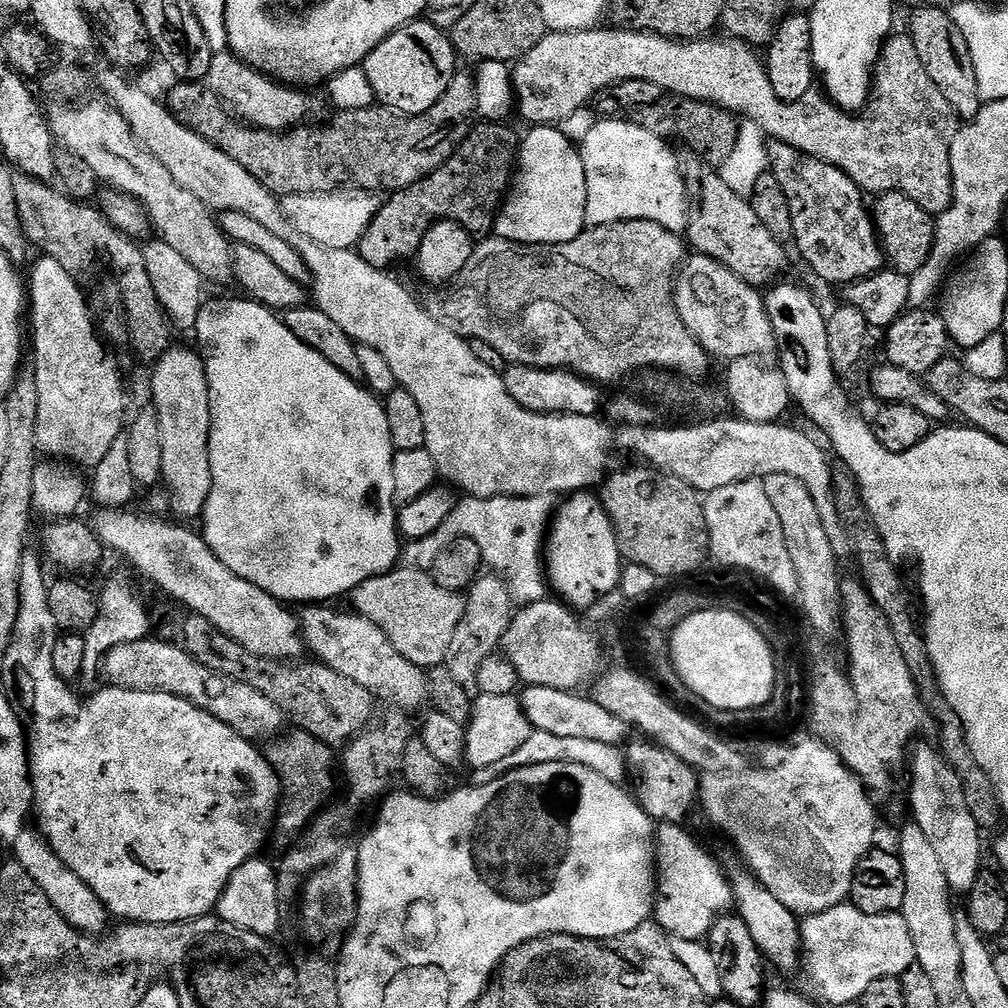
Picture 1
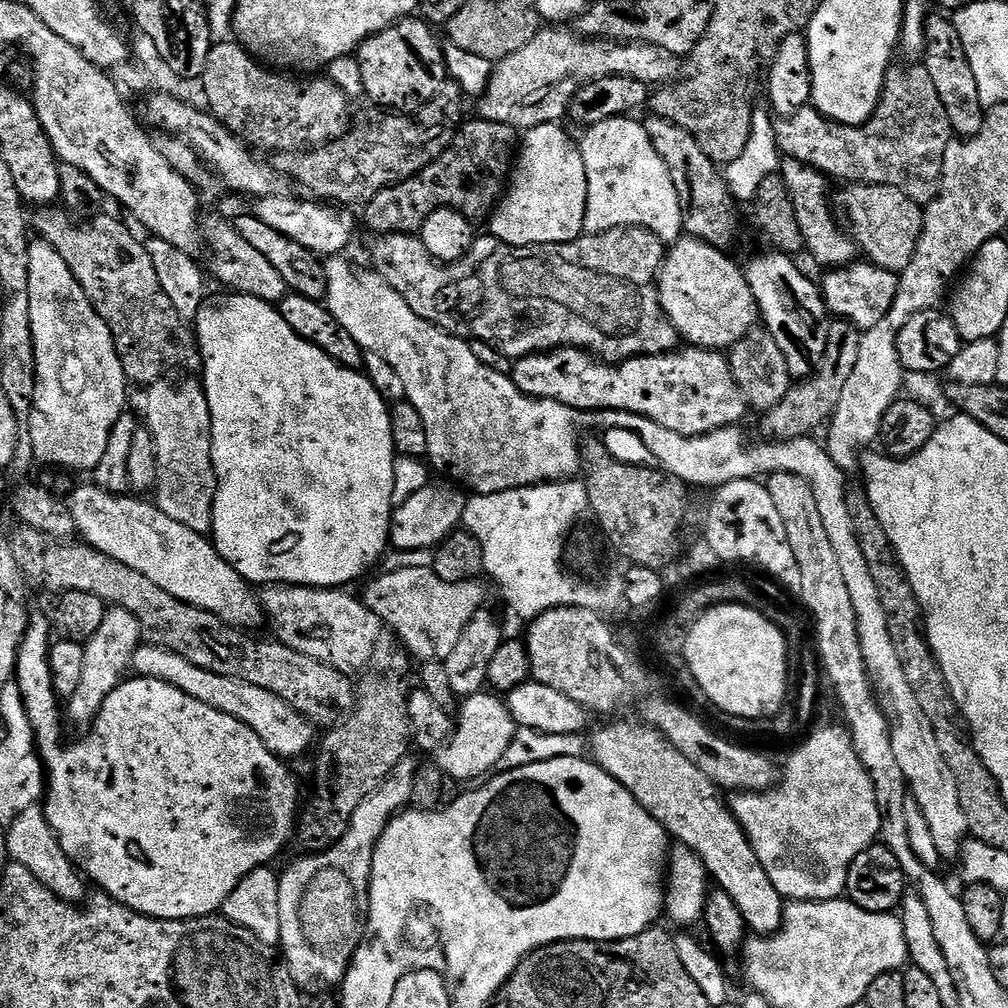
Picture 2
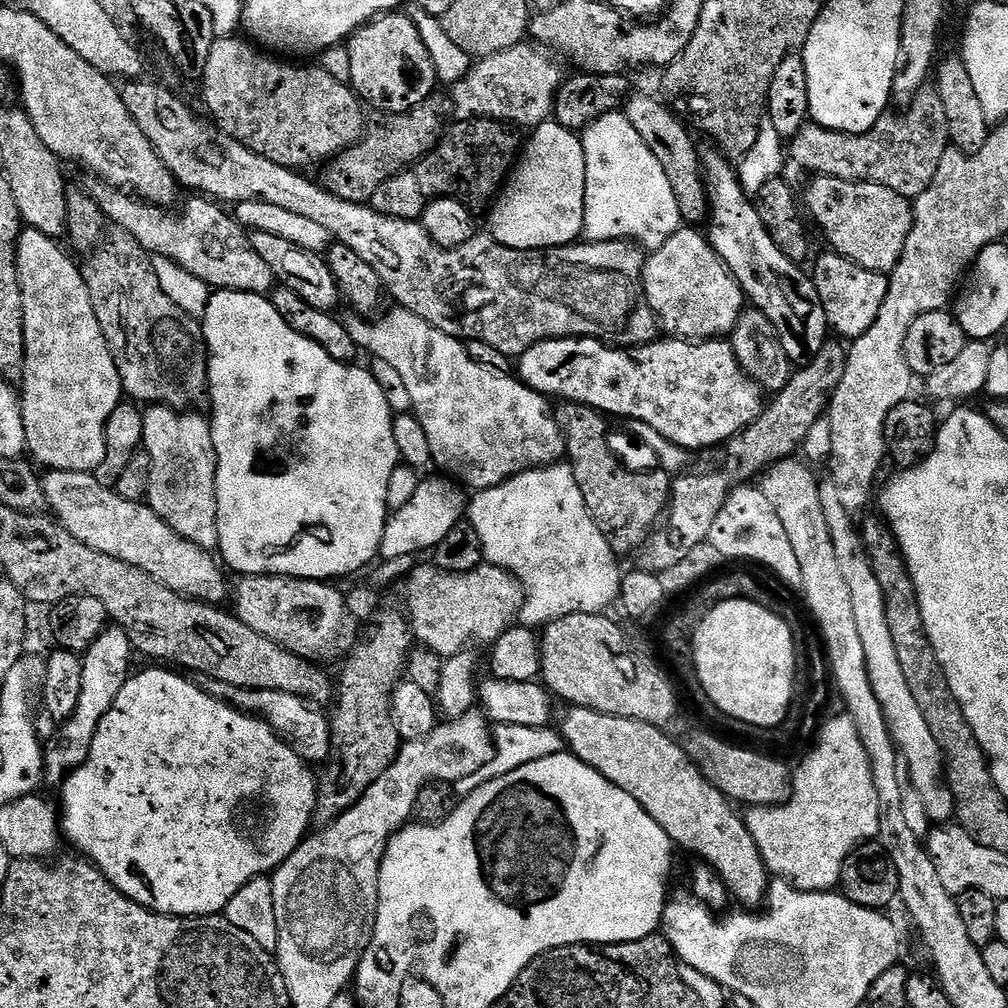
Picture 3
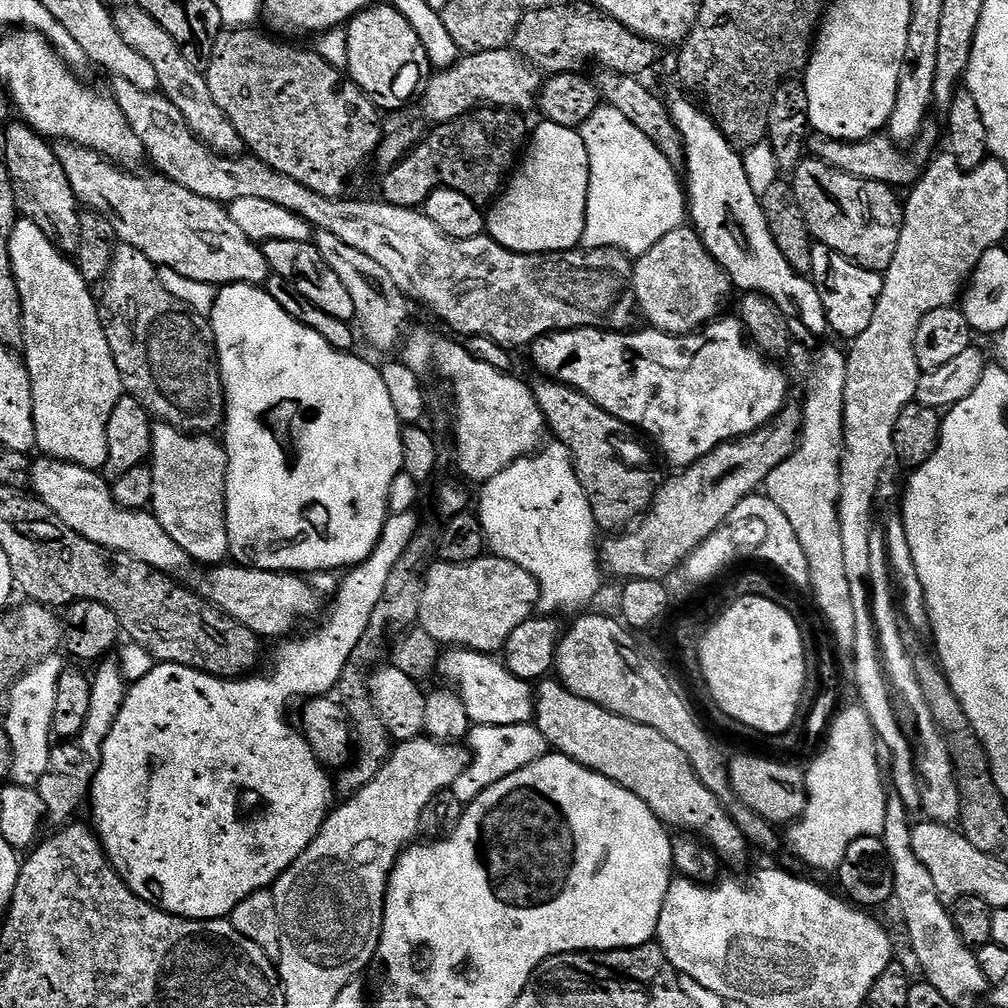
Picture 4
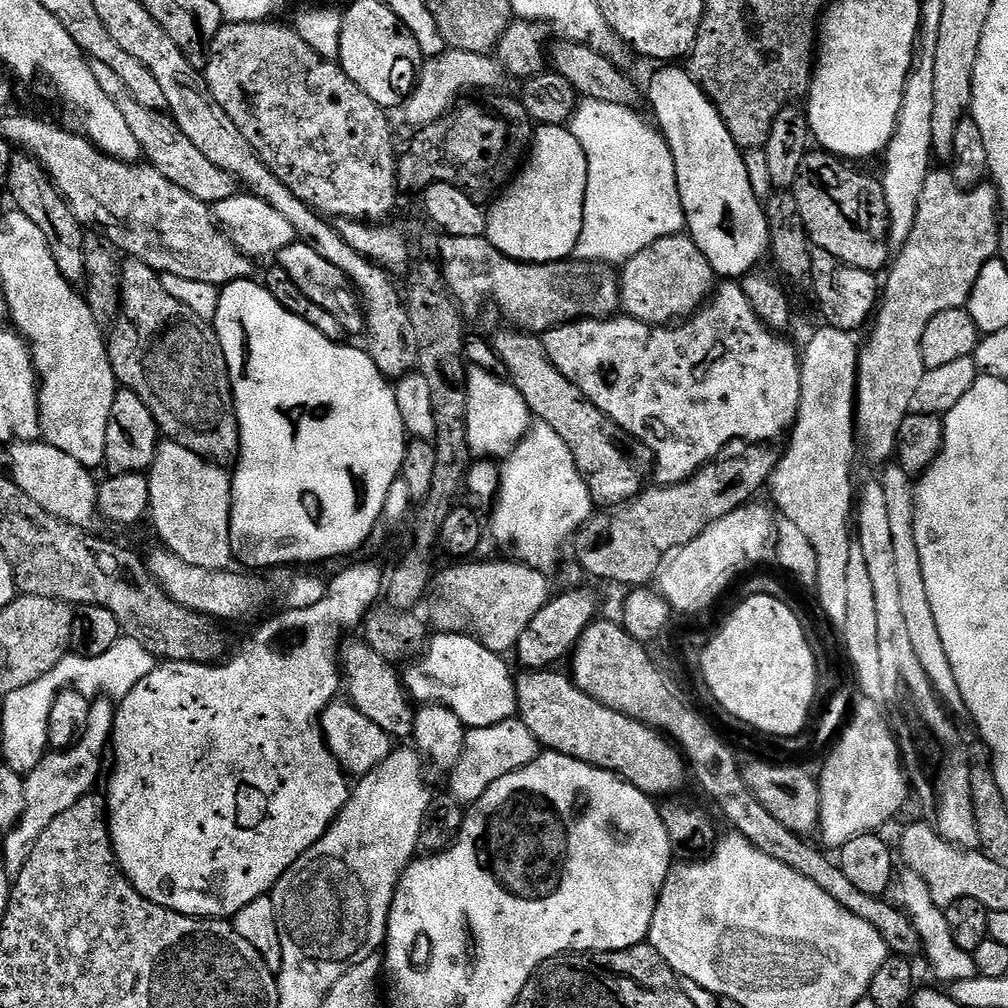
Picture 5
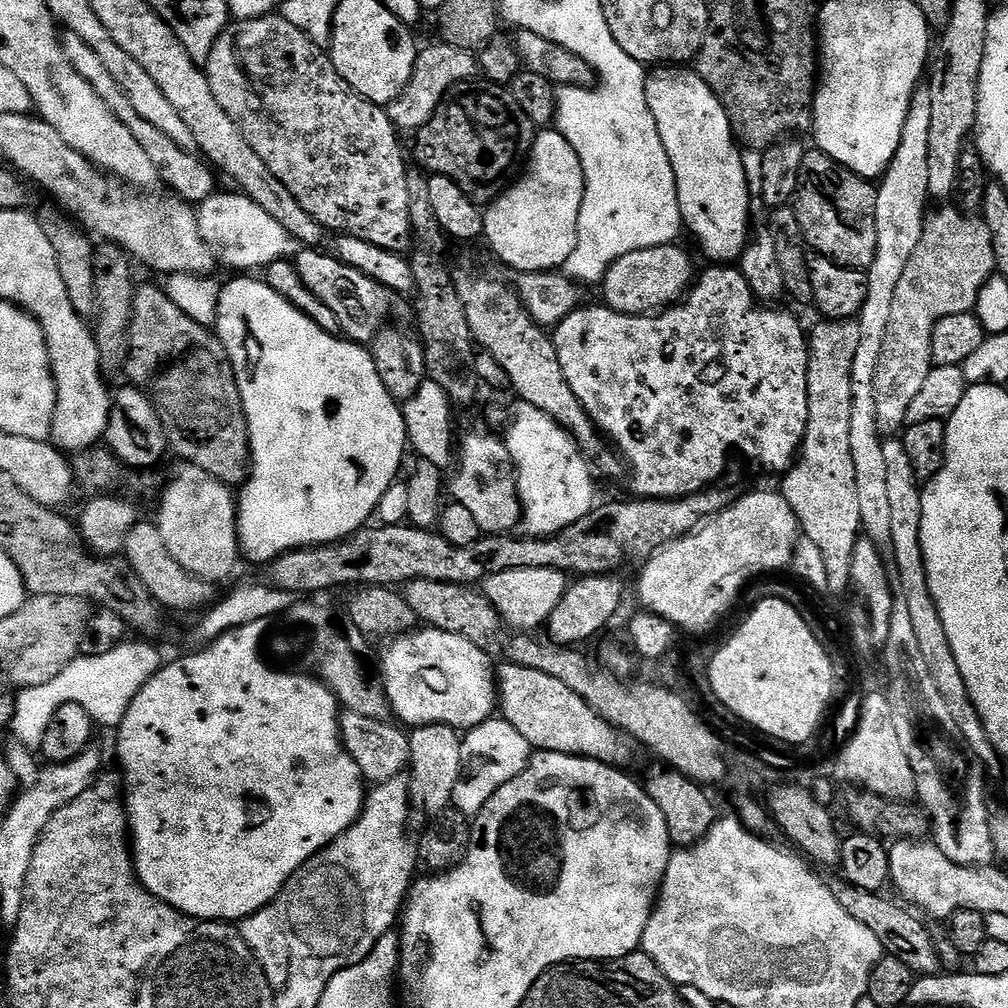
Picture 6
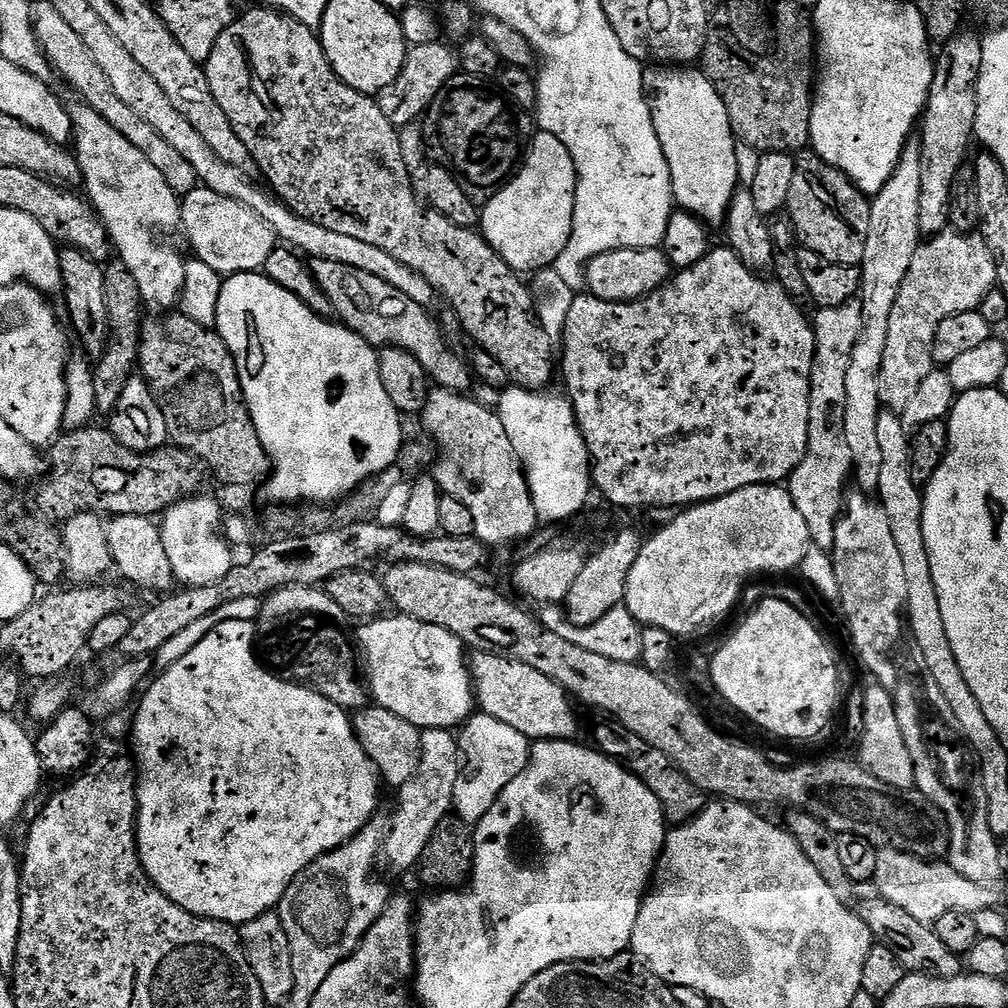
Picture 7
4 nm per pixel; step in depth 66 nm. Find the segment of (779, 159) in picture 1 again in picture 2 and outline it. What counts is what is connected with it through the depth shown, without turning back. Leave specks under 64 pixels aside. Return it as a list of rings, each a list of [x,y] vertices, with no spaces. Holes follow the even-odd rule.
[[[787,158],[781,159],[779,175],[783,178],[789,198],[793,202],[794,214],[798,220],[798,226],[801,227],[807,254],[812,255],[824,270],[844,268],[847,264],[853,263],[857,259],[858,249],[855,240],[842,227],[838,216],[836,221],[836,216],[832,213],[832,204],[828,201],[829,177],[808,164]]]

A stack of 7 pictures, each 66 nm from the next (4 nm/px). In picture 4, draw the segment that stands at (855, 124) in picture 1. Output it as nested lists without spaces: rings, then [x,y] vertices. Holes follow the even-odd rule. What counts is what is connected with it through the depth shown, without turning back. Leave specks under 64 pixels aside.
[[[511,47],[490,50],[473,56],[464,54],[454,66],[439,69],[427,81],[422,92],[424,116],[432,120],[433,125],[437,125],[449,124],[459,116],[464,116],[481,106],[528,114],[531,108],[533,111],[541,83],[541,73],[522,57],[516,55]],[[932,122],[925,123],[918,139],[915,141],[916,153],[913,156],[903,156],[901,149],[888,139],[887,135],[877,134],[868,140],[845,142],[842,140],[830,140],[827,138],[812,138],[807,141],[806,148],[815,159],[826,162],[829,168],[837,168],[851,176],[857,176],[863,180],[877,180],[883,184],[893,186],[911,186],[920,179],[922,166],[929,163],[933,155],[932,147],[936,144],[936,128]]]

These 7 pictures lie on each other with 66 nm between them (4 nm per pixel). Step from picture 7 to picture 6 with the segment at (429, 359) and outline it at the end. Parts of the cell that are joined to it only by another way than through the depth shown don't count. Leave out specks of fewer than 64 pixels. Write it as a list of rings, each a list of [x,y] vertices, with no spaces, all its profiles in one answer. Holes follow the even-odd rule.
[[[308,246],[297,256],[294,263],[298,272],[298,278],[306,284],[306,290],[315,294],[321,302],[326,302],[326,307],[332,311],[334,318],[338,318],[340,332],[347,339],[361,345],[368,346],[380,329],[385,327],[387,316],[393,316],[393,321],[400,322],[404,315],[409,315],[410,308],[404,305],[405,297],[392,288],[382,286],[374,278],[354,270],[354,266],[344,264],[334,254],[323,256],[316,252],[315,247]]]

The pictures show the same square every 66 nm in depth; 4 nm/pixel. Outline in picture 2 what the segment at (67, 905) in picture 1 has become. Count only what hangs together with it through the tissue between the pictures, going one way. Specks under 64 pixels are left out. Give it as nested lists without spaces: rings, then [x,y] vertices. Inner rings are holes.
[[[43,807],[22,810],[22,814],[18,814],[11,824],[7,825],[6,832],[7,859],[13,864],[26,866],[26,870],[30,870],[30,874],[34,874],[34,878],[38,878],[38,882],[42,882],[42,886],[49,888],[58,899],[79,905],[89,895],[90,888],[85,877],[62,850]]]

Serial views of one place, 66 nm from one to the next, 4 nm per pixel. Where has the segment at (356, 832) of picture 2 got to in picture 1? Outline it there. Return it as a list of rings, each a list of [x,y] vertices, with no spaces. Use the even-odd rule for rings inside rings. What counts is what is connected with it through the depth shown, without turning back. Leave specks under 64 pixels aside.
[[[345,846],[325,868],[318,869],[302,885],[298,896],[300,920],[304,923],[304,936],[312,944],[320,944],[319,951],[324,954],[339,953],[342,941],[351,932],[356,922],[358,906],[358,858],[356,848]]]

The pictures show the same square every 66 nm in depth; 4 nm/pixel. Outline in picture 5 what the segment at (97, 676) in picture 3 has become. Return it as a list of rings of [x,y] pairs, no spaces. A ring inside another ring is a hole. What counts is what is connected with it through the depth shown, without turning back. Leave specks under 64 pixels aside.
[[[108,698],[93,699],[84,735],[71,748],[49,751],[24,776],[24,813],[4,840],[2,862],[6,866],[8,877],[15,878],[22,866],[26,866],[26,858],[30,858],[30,850],[34,850],[34,842],[42,838],[42,830],[46,830],[46,826],[50,826],[50,822],[54,822],[58,814],[70,810],[70,806],[77,804],[83,796],[95,789],[92,787],[100,776],[100,759],[114,735],[115,722],[113,701]]]

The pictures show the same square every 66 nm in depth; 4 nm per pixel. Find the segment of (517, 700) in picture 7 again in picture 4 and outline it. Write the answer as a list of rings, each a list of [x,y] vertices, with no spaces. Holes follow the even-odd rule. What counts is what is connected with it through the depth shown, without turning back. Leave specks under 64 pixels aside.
[[[545,678],[535,685],[534,691],[536,694],[536,715],[534,717],[536,729],[548,739],[549,745],[559,755],[570,758],[586,766],[592,772],[610,778],[610,782],[630,790],[630,794],[642,798],[642,802],[650,806],[650,810],[659,818],[661,824],[672,830],[683,830],[699,836],[716,851],[716,855],[725,865],[740,864],[747,858],[748,851],[750,851],[748,839],[732,820],[726,805],[700,781],[688,755],[678,750],[674,742],[662,738],[662,734],[658,734],[658,730],[650,726],[630,722],[586,698],[578,698],[578,694],[566,690],[559,679]]]

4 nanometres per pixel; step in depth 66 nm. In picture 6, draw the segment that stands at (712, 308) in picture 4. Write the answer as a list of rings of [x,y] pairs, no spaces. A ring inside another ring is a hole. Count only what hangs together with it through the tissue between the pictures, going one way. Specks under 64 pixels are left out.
[[[673,242],[662,246],[650,246],[646,250],[634,250],[622,258],[618,258],[605,273],[602,281],[604,287],[603,303],[615,312],[625,312],[631,316],[643,316],[653,310],[663,310],[679,301],[694,283],[692,260],[684,248],[679,248],[679,243]]]

